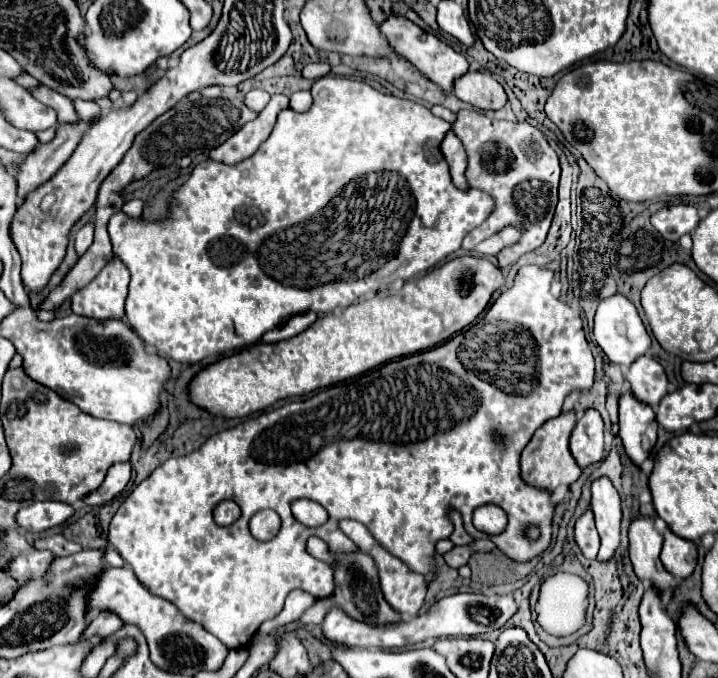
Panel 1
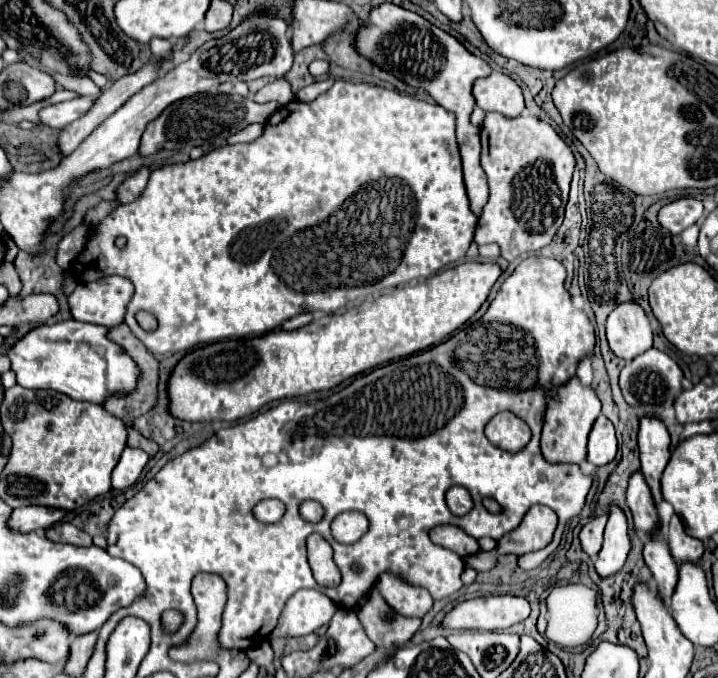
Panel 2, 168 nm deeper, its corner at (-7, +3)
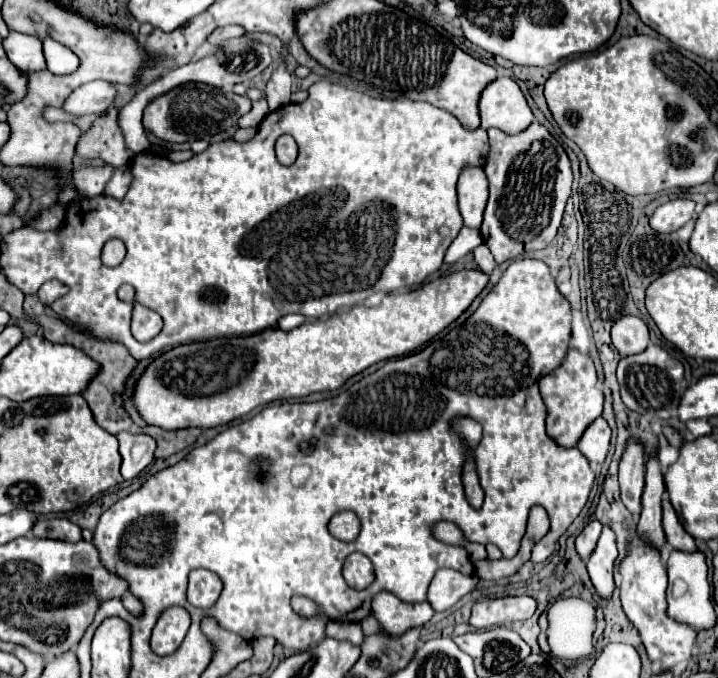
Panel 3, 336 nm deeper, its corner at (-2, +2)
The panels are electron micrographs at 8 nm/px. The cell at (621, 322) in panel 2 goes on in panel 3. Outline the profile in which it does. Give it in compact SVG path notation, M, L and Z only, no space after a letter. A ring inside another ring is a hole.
M623 316L613 324L611 340L621 356L631 356L647 348L649 328L637 316Z

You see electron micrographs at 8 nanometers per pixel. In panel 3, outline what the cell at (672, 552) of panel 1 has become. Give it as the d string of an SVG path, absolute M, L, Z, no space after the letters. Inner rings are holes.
M665 492L665 496L663 496L663 530L665 530L665 536L667 536L669 544L671 544L675 550L683 550L683 552L697 550L693 536L689 536L689 534L685 532L679 516L677 516L677 512L673 510L667 492Z

